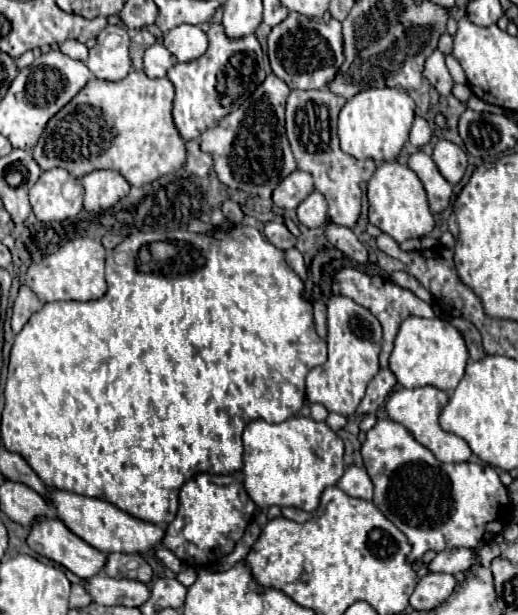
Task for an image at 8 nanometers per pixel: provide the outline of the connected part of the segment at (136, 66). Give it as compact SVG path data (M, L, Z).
M143 28L139 30L133 38L131 38L131 46L129 46L129 52L131 52L131 62L133 62L133 70L141 70L143 68L143 52L155 44L155 36Z

